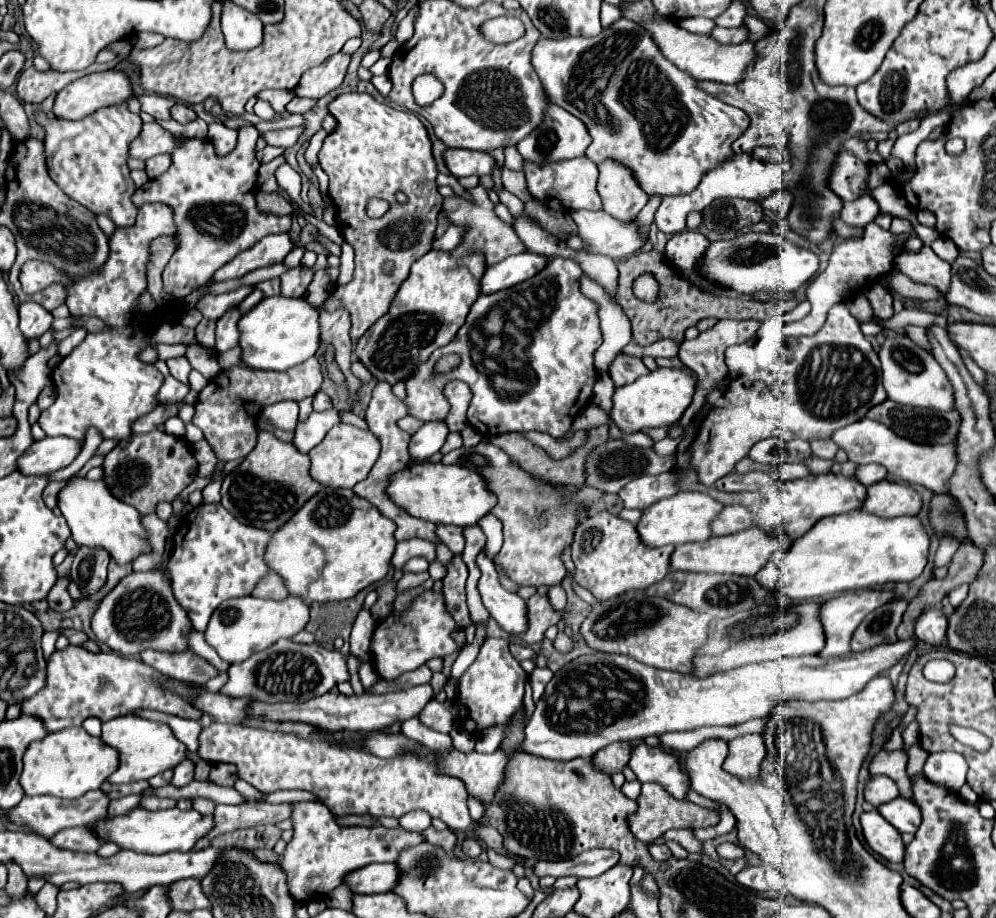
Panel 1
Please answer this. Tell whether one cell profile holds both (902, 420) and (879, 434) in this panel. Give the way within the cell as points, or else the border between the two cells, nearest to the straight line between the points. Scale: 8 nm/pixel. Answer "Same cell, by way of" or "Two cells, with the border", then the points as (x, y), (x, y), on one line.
Two cells, with the border (867, 417), (885, 424), (898, 436), (906, 437), (908, 440), (918, 444), (947, 444), (957, 441)

